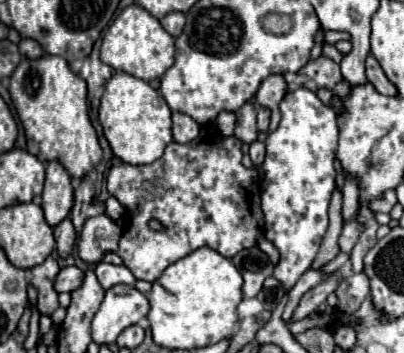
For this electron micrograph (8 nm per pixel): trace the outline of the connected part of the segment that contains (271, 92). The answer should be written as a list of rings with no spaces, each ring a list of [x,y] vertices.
[[[270,75],[270,77],[266,77],[266,79],[262,81],[258,93],[256,93],[256,103],[260,103],[260,105],[264,105],[264,107],[268,107],[268,109],[271,110],[269,129],[267,132],[261,133],[263,141],[280,123],[281,115],[279,104],[284,95],[286,95],[286,81],[284,81],[282,75]]]

